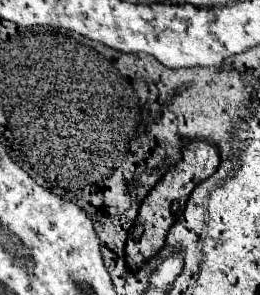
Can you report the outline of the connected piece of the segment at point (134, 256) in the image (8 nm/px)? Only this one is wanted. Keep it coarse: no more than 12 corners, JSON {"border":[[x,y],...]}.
{"border":[[186,140],[128,232],[126,266],[138,272],[164,248],[190,192],[220,154]]}

